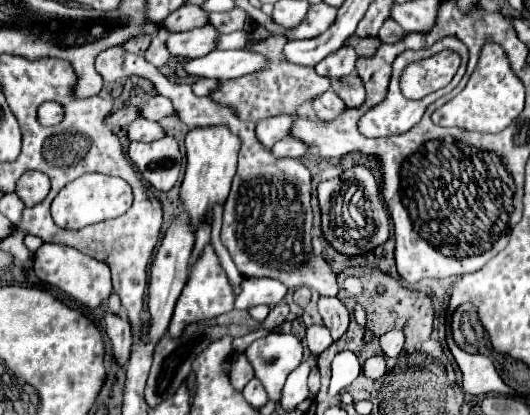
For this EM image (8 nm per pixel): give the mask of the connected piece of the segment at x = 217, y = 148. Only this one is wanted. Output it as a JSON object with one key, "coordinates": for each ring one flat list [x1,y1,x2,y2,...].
{"coordinates":[[193,126,185,136,185,152,187,152,187,170,185,180,181,184,181,200,185,212,189,212,191,224,197,226,203,222,217,202,225,202,233,174,237,170,237,154,241,148,241,138,229,130,229,126]]}

